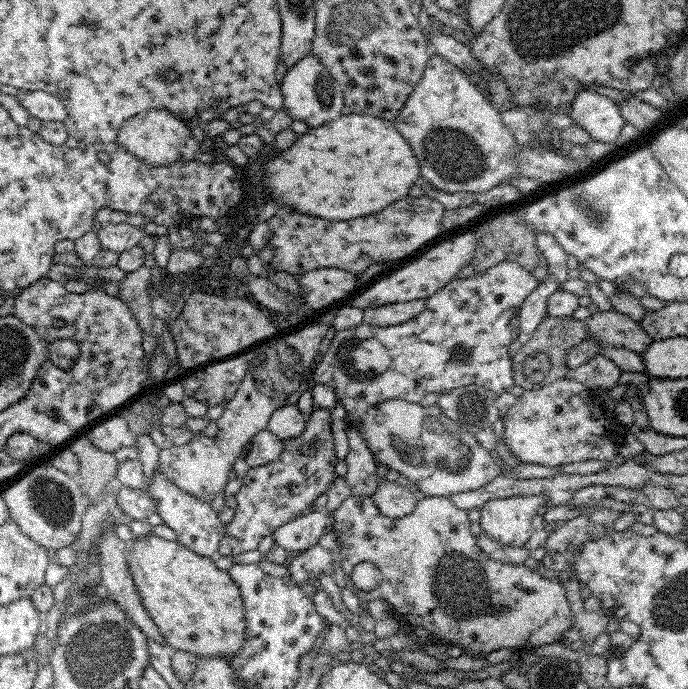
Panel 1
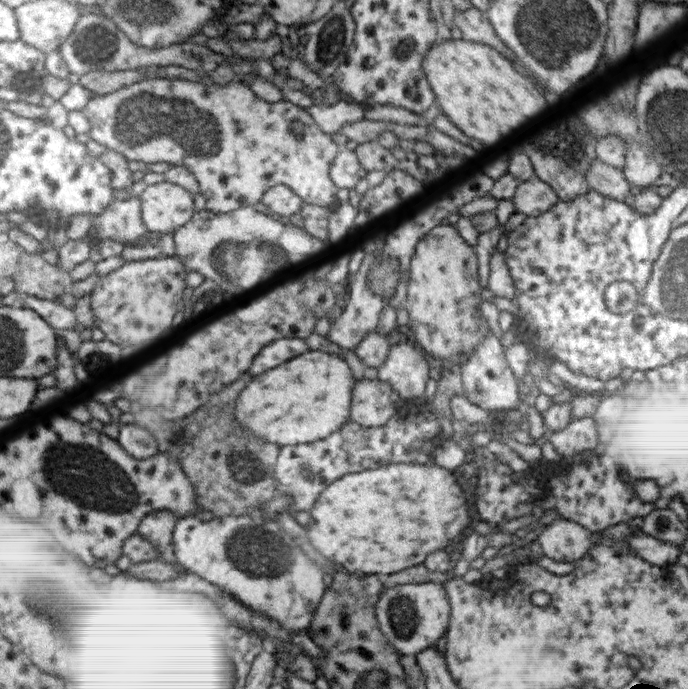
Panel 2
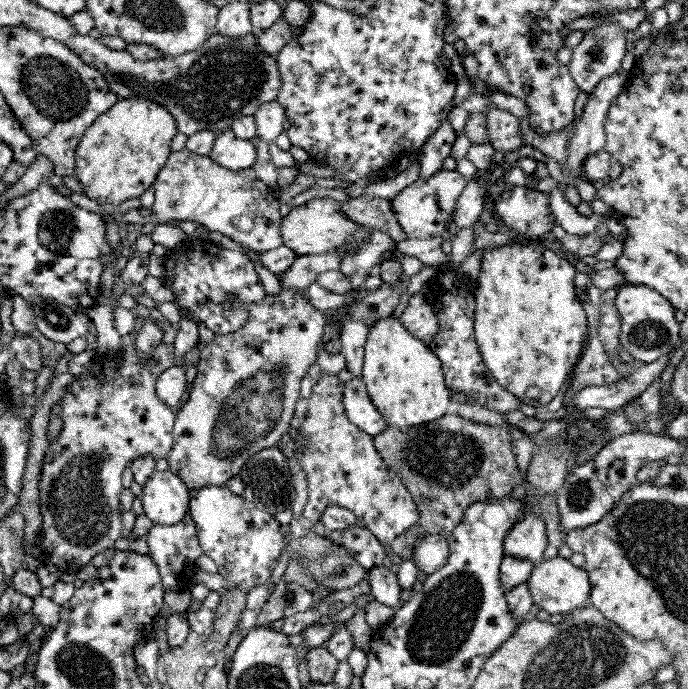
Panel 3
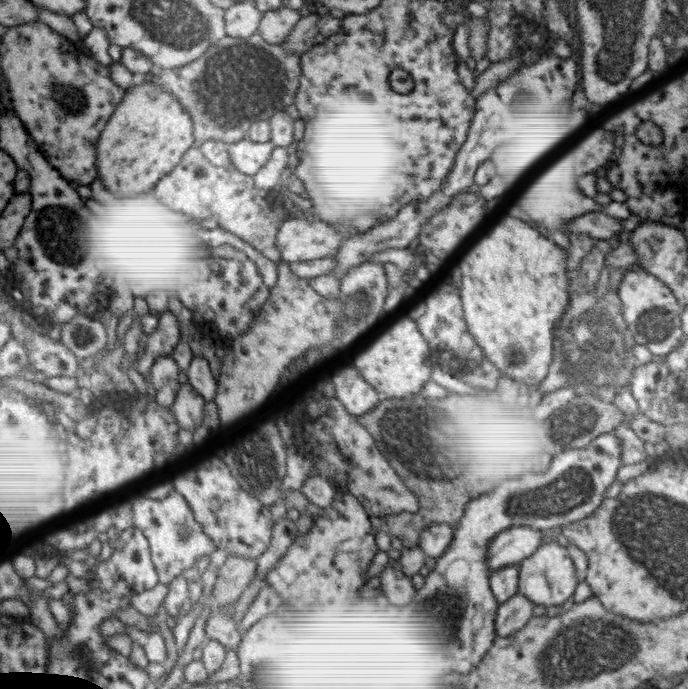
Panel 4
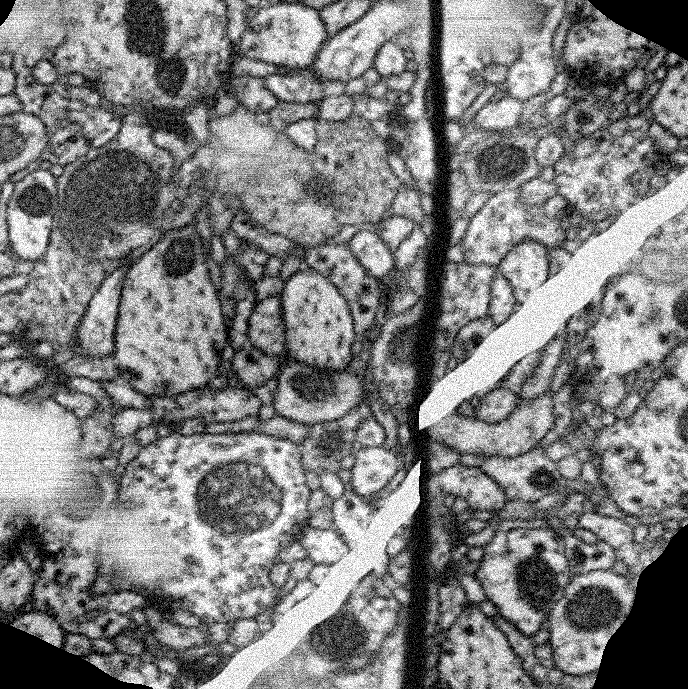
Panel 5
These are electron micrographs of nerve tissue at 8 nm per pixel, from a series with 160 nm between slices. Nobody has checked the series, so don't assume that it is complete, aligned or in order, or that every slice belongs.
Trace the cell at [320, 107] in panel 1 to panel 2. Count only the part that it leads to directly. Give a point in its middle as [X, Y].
[411, 615]

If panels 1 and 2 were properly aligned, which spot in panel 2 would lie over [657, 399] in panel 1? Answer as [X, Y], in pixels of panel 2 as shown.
[34, 342]

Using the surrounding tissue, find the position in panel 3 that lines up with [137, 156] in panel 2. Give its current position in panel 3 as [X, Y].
[105, 518]

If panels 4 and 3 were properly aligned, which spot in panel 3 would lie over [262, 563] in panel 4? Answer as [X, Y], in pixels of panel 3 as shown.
[271, 575]

